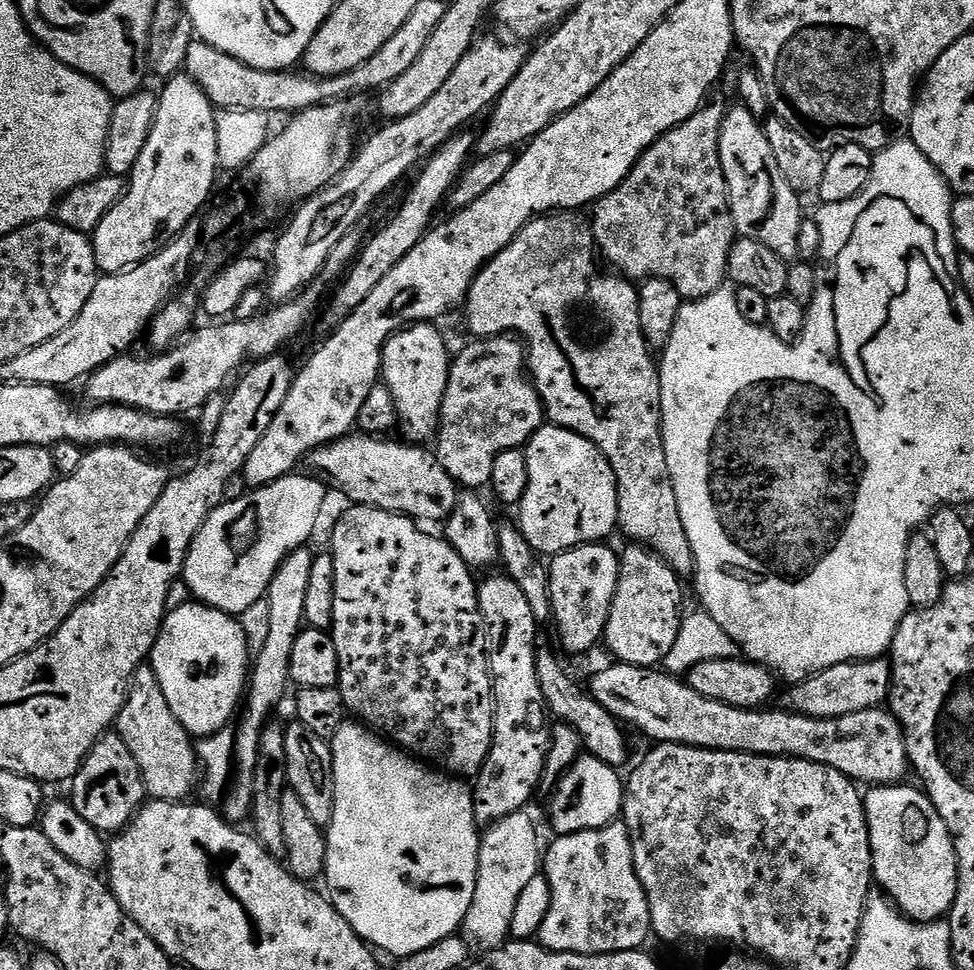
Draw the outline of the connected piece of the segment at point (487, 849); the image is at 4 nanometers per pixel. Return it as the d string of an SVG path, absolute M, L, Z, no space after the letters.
M521 810L497 820L480 837L480 857L474 898L462 925L462 932L473 945L481 944L484 950L499 948L510 936L510 918L514 906L530 878L542 868L542 844L536 833L536 820L531 811Z

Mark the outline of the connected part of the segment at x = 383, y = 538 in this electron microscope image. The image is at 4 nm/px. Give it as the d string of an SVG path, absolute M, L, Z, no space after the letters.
M367 506L349 507L349 512L340 516L340 521L332 528L332 549L334 562L334 622L331 634L338 650L340 663L340 683L338 685L345 709L352 712L357 721L387 738L393 745L407 750L413 757L431 762L437 769L460 778L472 778L479 773L481 766L492 749L492 731L496 725L496 706L492 699L492 669L488 667L488 626L480 609L478 580L473 569L450 546L443 535L423 532L421 525L410 516L400 516L397 512L387 512L381 508Z

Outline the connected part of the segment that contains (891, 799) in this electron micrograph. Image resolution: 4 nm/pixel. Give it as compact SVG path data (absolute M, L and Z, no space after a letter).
M907 783L876 786L864 796L864 812L868 816L868 833L872 843L872 871L877 885L905 916L921 922L940 922L952 911L958 890L956 847L952 835L930 797L919 787L907 788Z

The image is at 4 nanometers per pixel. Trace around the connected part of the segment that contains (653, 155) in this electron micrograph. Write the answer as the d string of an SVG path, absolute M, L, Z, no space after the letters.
M716 100L705 102L700 105L690 118L686 118L686 122L682 122L678 126L674 126L666 134L662 134L656 139L649 148L638 158L638 162L630 170L630 174L620 183L612 192L607 192L602 199L596 201L591 209L590 223L592 233L596 238L596 247L599 255L605 261L609 260L611 267L615 269L619 275L633 281L643 282L653 278L657 280L668 280L678 290L678 294L685 301L701 300L706 298L706 294L714 294L714 290L718 290L728 280L728 259L730 258L730 250L738 239L736 231L736 223L732 217L732 207L728 201L728 187L726 186L726 178L722 174L722 162L720 161L720 127L724 121L726 104Z

